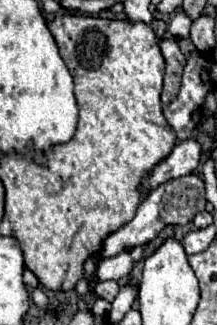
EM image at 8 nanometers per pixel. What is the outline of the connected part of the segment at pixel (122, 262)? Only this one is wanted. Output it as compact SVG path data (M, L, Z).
M138 246L131 251L124 251L108 260L102 260L98 270L96 270L96 278L90 282L90 292L94 294L94 286L96 282L104 282L104 280L119 280L127 276L134 266L142 258L144 246Z

